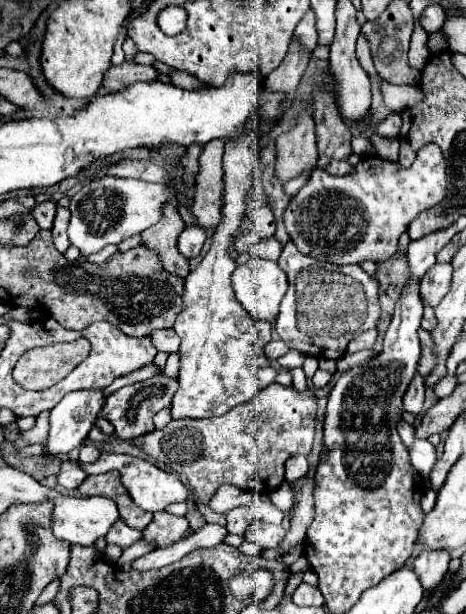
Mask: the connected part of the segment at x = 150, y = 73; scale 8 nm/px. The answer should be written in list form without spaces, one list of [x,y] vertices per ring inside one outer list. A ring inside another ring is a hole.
[[[122,63],[118,67],[110,67],[106,71],[102,87],[112,93],[120,93],[122,89],[134,83],[154,83],[158,81],[158,71],[152,65],[138,65],[138,63]]]

